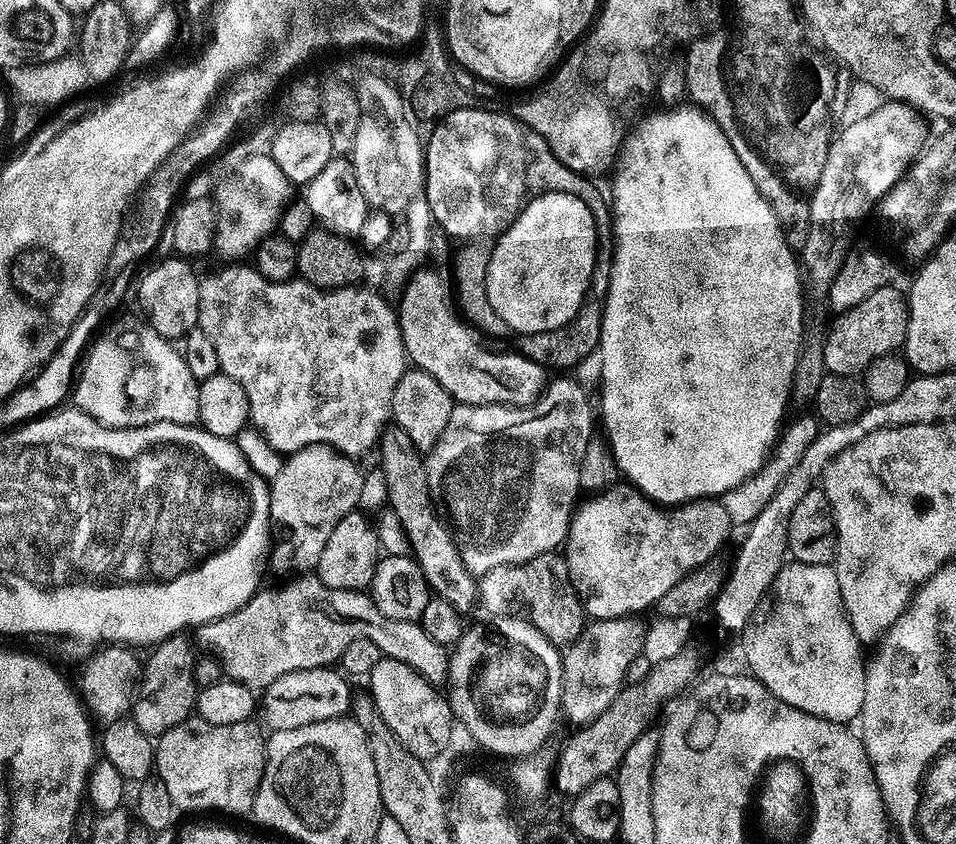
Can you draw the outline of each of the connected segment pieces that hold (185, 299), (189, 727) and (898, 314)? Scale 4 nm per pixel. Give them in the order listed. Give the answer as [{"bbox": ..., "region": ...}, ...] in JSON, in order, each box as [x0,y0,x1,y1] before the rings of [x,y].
[{"bbox":[140,254,201,342],"region":[[[175,254],[169,260],[160,260],[140,280],[140,308],[143,319],[162,338],[173,342],[183,341],[190,330],[198,327],[198,290],[201,277],[191,268],[187,259]]]},{"bbox":[154,714,266,814],"region":[[[193,714],[188,719],[178,722],[178,726],[166,730],[166,734],[162,734],[155,741],[154,772],[162,782],[166,782],[166,791],[169,792],[174,806],[181,813],[244,812],[248,814],[251,813],[252,803],[264,773],[265,743],[266,736],[261,725],[252,720],[234,722],[230,726],[214,726]]]},{"bbox":[822,286,908,377],"region":[[[885,286],[874,290],[874,294],[870,294],[870,298],[862,298],[862,302],[858,302],[858,306],[841,312],[835,317],[836,321],[833,322],[828,337],[822,340],[824,367],[831,375],[859,377],[864,368],[870,366],[870,362],[874,362],[874,358],[891,356],[903,345],[908,325],[908,302],[903,291],[899,292],[898,289],[892,287]]]}]

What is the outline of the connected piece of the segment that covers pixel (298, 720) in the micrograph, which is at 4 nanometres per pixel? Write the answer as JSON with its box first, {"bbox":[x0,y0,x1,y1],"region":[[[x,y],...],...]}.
{"bbox":[258,666,350,732],"region":[[[332,666],[282,674],[282,678],[270,682],[270,686],[263,689],[259,697],[258,712],[261,717],[264,715],[263,727],[272,732],[298,730],[298,726],[310,726],[314,722],[343,717],[350,708],[347,683],[349,681]]]}

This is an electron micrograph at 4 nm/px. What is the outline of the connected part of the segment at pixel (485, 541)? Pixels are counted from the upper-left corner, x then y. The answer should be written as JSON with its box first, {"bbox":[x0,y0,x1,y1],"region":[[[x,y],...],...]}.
{"bbox":[424,378,594,578],"region":[[[556,378],[554,382],[552,380],[532,404],[520,407],[512,407],[508,404],[470,405],[457,403],[450,414],[446,430],[442,430],[438,442],[432,448],[427,449],[424,470],[428,476],[429,498],[433,505],[438,506],[438,516],[446,525],[452,538],[452,544],[456,548],[456,553],[460,555],[461,562],[466,570],[477,578],[484,576],[486,570],[494,570],[494,566],[521,564],[527,560],[538,558],[538,554],[555,552],[568,538],[568,527],[572,521],[572,513],[578,507],[576,495],[581,495],[582,492],[580,486],[582,454],[586,454],[586,446],[594,438],[594,432],[592,432],[594,404],[593,401],[592,404],[588,401],[588,396],[584,393],[582,385],[564,379],[568,378]]]}

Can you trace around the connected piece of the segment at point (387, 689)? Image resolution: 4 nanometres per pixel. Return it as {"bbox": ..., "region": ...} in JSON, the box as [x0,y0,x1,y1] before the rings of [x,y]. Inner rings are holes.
{"bbox":[366,658,454,762],"region":[[[382,658],[368,675],[366,688],[371,693],[374,706],[377,707],[382,720],[406,751],[427,762],[447,749],[454,723],[452,708],[445,695],[413,668],[397,660]]]}

